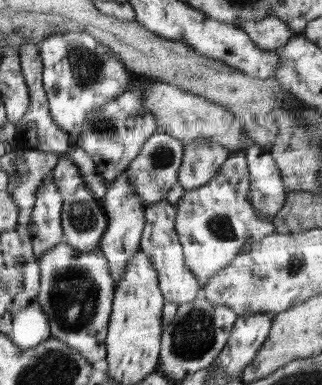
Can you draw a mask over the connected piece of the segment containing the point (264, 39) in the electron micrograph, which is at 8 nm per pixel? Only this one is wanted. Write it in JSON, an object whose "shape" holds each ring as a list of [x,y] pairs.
{"shape":[[[275,17],[265,18],[259,22],[247,21],[240,25],[262,50],[267,51],[281,49],[295,34],[287,23]]]}

